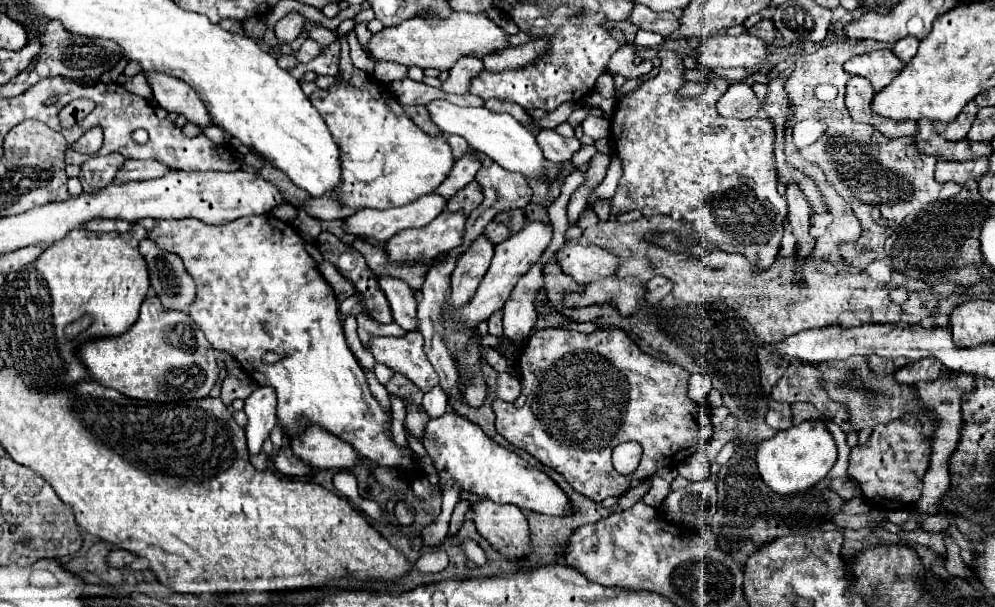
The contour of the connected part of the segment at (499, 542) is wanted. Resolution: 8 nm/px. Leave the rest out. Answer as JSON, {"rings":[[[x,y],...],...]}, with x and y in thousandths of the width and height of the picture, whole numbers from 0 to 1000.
{"rings":[[[482,824],[474,837],[474,857],[482,883],[486,883],[509,923],[519,926],[535,913],[535,900],[531,900],[531,857],[523,837]]]}

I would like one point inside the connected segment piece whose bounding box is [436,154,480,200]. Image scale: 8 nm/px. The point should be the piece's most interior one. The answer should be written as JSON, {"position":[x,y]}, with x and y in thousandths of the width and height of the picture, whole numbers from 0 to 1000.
{"position":[466,280]}

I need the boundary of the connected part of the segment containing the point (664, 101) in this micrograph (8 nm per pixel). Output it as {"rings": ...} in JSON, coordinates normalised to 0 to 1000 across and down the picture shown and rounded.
{"rings":[[[661,82],[661,96],[663,96],[663,112],[661,122],[655,132],[645,135],[637,152],[627,155],[621,171],[619,181],[613,194],[615,204],[615,227],[619,234],[619,250],[625,260],[625,293],[621,303],[621,313],[615,326],[615,349],[623,353],[623,349],[631,349],[631,346],[643,346],[647,356],[657,356],[657,353],[671,353],[671,356],[683,356],[685,362],[693,366],[699,382],[702,382],[702,395],[708,402],[716,402],[722,412],[728,415],[742,415],[748,418],[752,428],[756,428],[756,435],[764,438],[764,442],[772,442],[784,412],[784,395],[786,395],[786,366],[792,353],[792,339],[790,339],[790,326],[782,316],[782,300],[780,300],[780,277],[778,277],[778,211],[776,201],[772,194],[756,194],[756,201],[748,201],[748,198],[734,198],[734,194],[726,194],[720,185],[720,165],[726,158],[726,152],[732,145],[732,135],[728,129],[716,129],[710,142],[710,152],[706,158],[699,161],[683,161],[683,142],[685,142],[685,92],[675,86],[675,82]]]}

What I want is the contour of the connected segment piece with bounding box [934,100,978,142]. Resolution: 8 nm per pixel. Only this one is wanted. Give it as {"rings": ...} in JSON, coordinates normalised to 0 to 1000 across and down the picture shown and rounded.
{"rings":[[[977,165],[977,168],[973,168],[973,171],[969,175],[969,181],[965,185],[965,191],[963,191],[959,201],[955,201],[955,204],[941,201],[939,211],[941,211],[943,221],[949,224],[951,231],[957,231],[957,234],[969,231],[971,221],[973,221],[973,214],[975,214],[975,208],[977,208],[977,201],[979,201],[979,194],[981,194],[981,185],[983,185],[983,175],[981,175],[981,168]]]}

